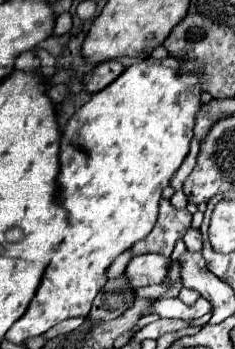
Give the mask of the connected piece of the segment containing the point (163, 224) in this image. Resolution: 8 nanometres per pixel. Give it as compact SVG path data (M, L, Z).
M167 198L159 202L159 218L153 232L131 246L133 256L155 252L165 258L171 256L175 242L185 236L191 228L191 212L189 210L175 210Z

